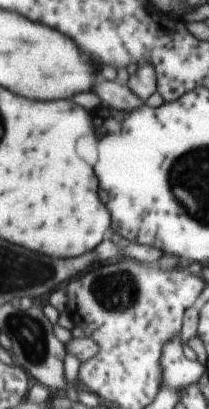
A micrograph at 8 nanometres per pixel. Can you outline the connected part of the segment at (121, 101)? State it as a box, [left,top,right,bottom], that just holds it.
[94,77,144,112]

